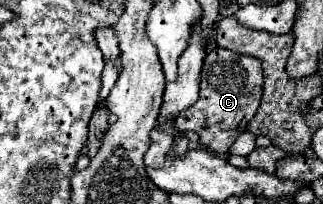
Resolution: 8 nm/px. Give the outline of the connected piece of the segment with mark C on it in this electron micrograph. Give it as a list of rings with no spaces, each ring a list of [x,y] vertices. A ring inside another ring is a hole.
[[[215,47],[207,53],[201,69],[201,93],[195,105],[181,111],[175,119],[177,131],[195,131],[203,147],[217,155],[227,155],[229,147],[247,129],[247,123],[253,119],[263,87],[263,69],[261,61],[251,55],[241,55],[229,49]]]

